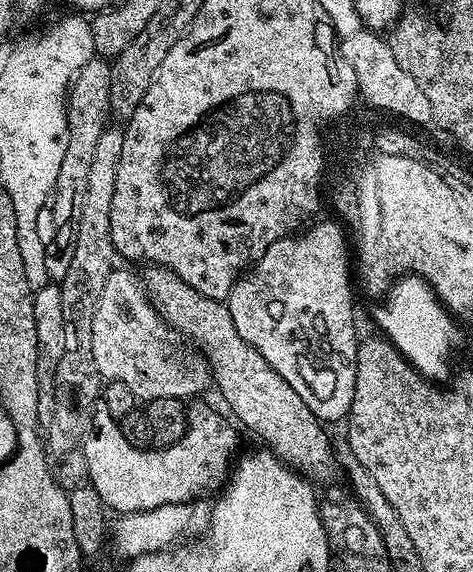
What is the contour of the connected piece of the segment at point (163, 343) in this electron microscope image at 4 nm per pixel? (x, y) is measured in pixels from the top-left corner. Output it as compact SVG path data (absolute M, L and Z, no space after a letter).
M121 269L108 273L108 281L104 281L104 293L100 293L100 301L96 305L96 317L92 317L92 357L103 380L122 381L124 385L128 385L128 389L132 389L135 400L138 401L162 397L190 401L201 396L198 394L212 383L209 363L197 350L188 346L181 333L162 320L160 313L151 305L150 298L146 296L146 289L139 276Z

